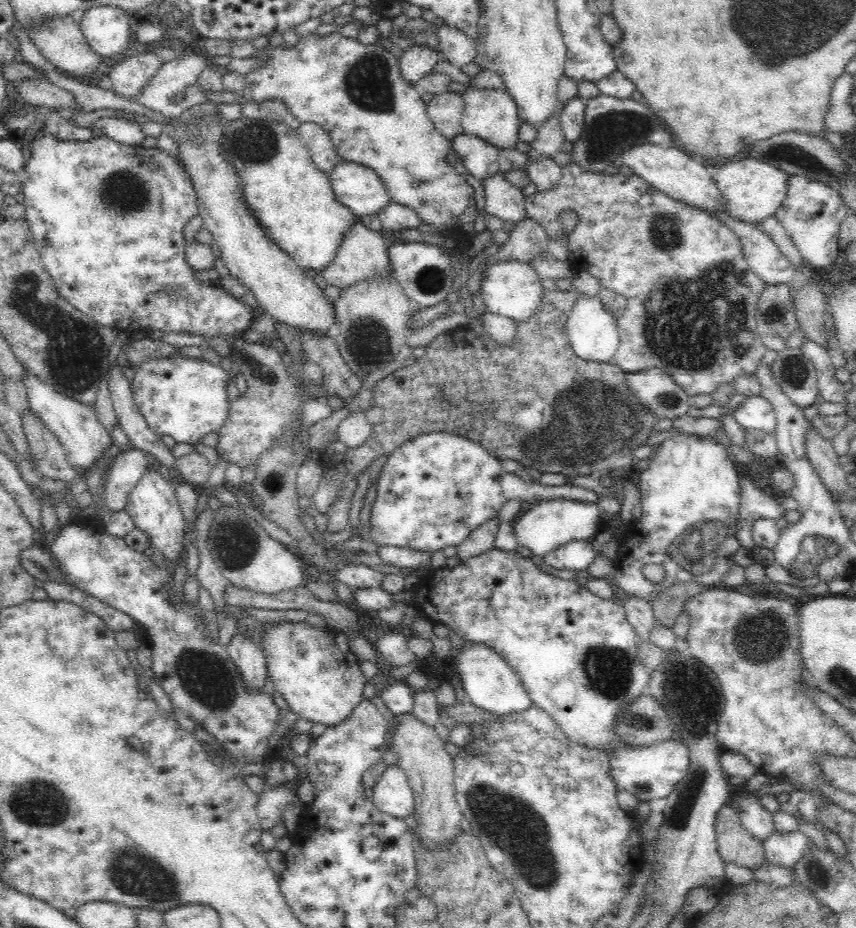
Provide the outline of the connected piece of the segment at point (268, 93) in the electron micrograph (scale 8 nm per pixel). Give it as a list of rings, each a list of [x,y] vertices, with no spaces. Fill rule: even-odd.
[[[308,33],[299,38],[294,48],[273,48],[269,45],[264,52],[257,50],[255,57],[264,60],[264,66],[245,76],[244,90],[240,94],[244,100],[283,100],[288,111],[301,124],[319,125],[330,135],[342,161],[360,163],[376,171],[390,195],[390,202],[397,202],[416,211],[420,222],[433,226],[434,234],[438,234],[445,243],[448,240],[455,242],[458,247],[455,254],[469,252],[468,246],[474,233],[464,231],[460,216],[475,196],[474,189],[464,176],[446,163],[451,144],[429,120],[426,103],[420,99],[421,90],[402,79],[397,58],[382,45],[375,43],[364,46],[356,39],[345,38],[338,33],[325,36]]]

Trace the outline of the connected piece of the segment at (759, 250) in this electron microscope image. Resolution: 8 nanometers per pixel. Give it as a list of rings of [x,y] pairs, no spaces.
[[[724,211],[717,217],[739,236],[746,263],[766,284],[791,284],[795,267],[759,226],[736,220]]]

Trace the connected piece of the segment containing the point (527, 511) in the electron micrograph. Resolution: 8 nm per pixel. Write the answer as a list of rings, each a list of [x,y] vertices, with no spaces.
[[[553,499],[536,501],[525,506],[523,511],[512,522],[513,530],[520,547],[530,551],[530,556],[541,562],[544,555],[551,553],[559,546],[570,542],[592,542],[600,530],[601,510],[597,503]]]

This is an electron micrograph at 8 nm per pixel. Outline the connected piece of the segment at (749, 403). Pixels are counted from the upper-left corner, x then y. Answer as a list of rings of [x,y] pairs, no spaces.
[[[760,395],[749,396],[733,413],[740,428],[746,432],[751,430],[775,434],[777,418],[774,407]]]

